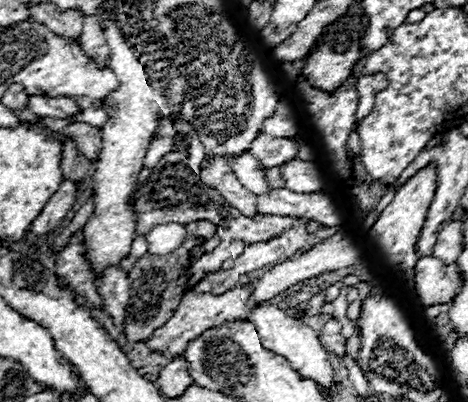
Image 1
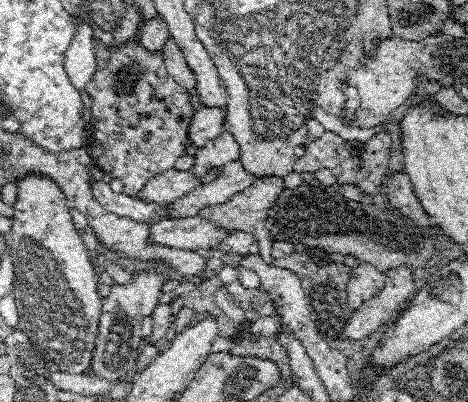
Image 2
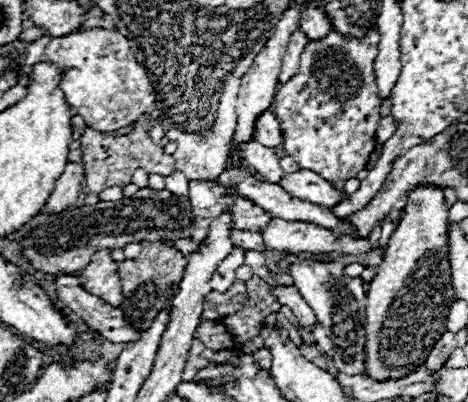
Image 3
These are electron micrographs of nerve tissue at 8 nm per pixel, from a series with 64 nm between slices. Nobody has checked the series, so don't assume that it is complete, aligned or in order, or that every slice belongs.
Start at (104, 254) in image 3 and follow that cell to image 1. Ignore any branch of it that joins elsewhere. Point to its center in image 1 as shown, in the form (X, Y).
(113, 286)

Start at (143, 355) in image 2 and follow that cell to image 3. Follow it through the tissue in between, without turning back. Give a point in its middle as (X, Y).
(313, 355)

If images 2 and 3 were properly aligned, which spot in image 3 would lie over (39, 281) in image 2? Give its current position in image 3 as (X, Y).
(428, 281)

